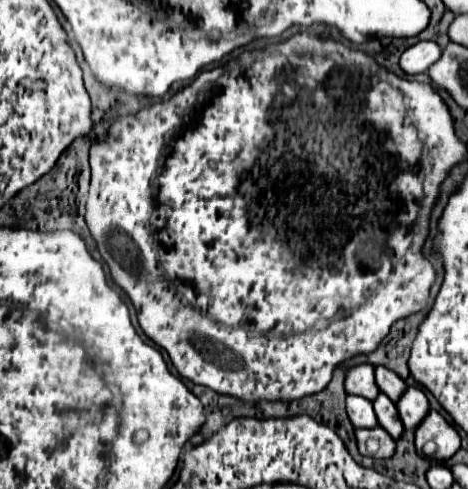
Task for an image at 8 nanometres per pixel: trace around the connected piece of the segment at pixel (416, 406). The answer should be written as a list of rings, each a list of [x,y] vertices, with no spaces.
[[[407,387],[397,401],[397,411],[405,429],[415,429],[421,423],[421,419],[427,415],[429,401],[419,387]]]

